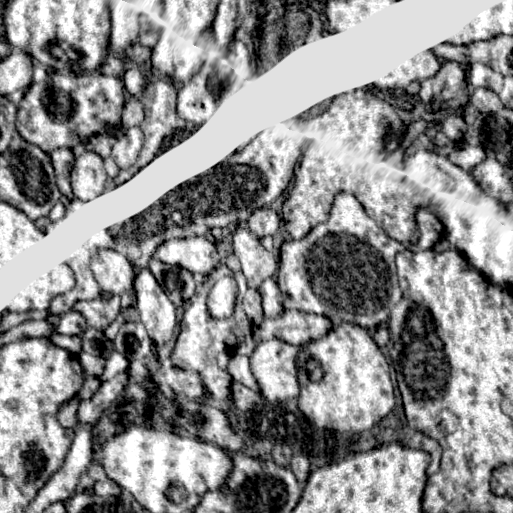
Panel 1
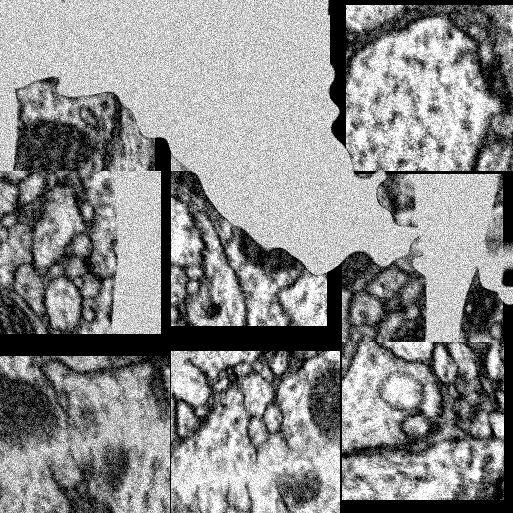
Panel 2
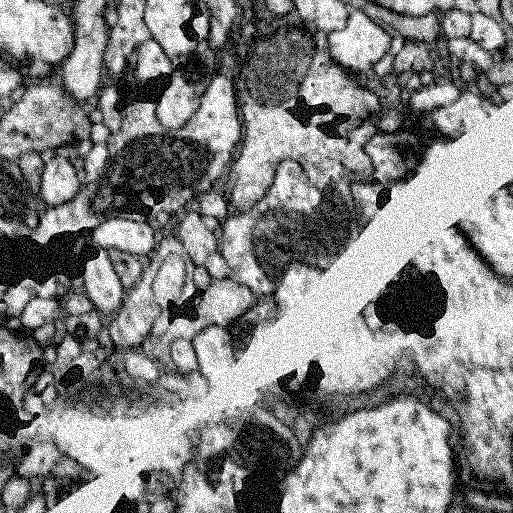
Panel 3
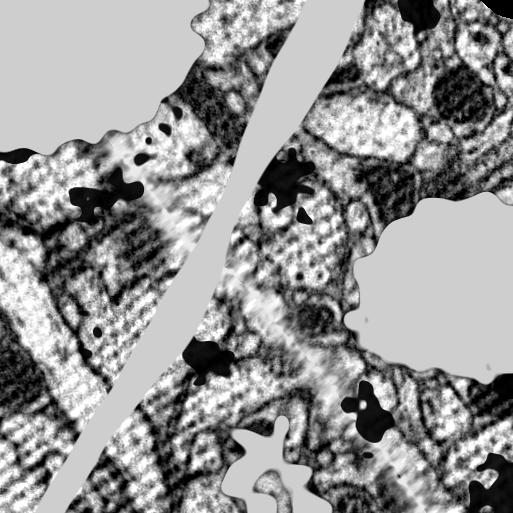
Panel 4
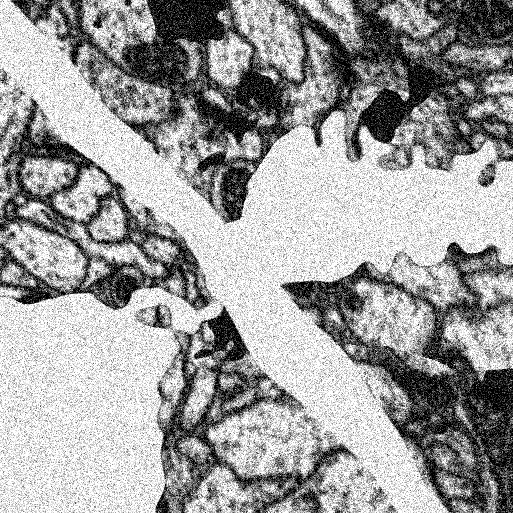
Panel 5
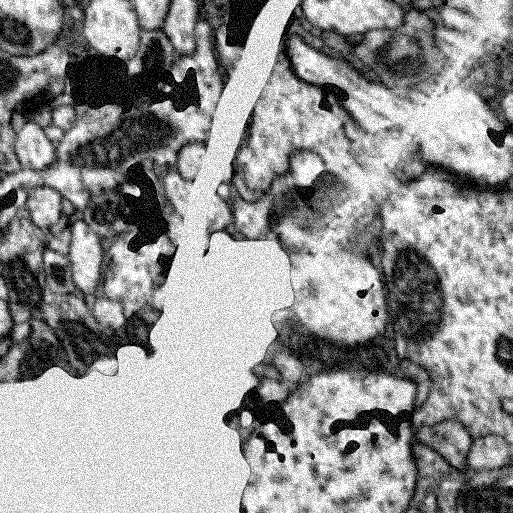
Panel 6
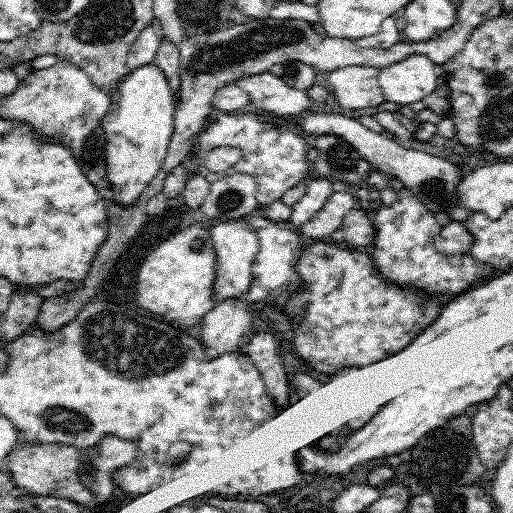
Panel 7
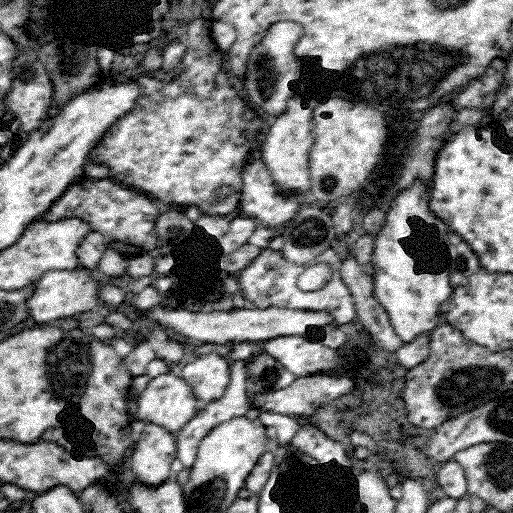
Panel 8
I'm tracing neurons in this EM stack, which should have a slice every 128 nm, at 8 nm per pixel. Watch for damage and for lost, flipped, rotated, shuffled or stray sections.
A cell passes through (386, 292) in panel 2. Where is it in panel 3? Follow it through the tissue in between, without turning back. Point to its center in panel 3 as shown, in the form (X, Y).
(41, 459)

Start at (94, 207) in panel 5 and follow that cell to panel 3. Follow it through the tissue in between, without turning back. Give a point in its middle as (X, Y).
(59, 186)

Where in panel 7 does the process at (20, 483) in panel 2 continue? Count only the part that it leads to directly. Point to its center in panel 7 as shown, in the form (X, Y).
(174, 282)

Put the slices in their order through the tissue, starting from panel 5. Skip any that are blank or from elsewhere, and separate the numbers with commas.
5, 8, 7, 4, 6, 1, 3, 2

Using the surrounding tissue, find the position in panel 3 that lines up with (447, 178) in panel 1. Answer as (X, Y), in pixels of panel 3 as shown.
(421, 120)

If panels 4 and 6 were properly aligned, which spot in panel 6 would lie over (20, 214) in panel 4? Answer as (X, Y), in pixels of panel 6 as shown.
(463, 186)

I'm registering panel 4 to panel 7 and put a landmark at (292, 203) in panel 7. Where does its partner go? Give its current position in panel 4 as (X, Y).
(254, 267)

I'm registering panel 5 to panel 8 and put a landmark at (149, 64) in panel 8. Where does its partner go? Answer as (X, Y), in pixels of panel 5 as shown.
(457, 122)

